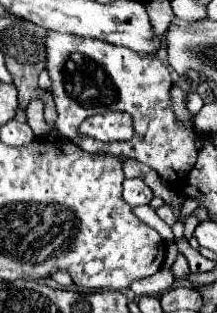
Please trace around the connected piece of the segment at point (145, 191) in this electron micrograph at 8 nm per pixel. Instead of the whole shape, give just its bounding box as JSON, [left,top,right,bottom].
[124,178,154,206]

